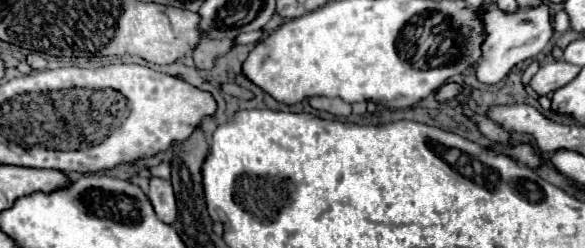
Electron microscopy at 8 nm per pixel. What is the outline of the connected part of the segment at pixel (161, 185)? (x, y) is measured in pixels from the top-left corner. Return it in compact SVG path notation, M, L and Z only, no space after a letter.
M153 177L147 195L149 195L149 199L151 199L153 207L155 207L157 217L159 217L163 223L173 225L175 219L177 219L177 201L175 201L175 195L173 195L171 183L165 181L165 179Z

